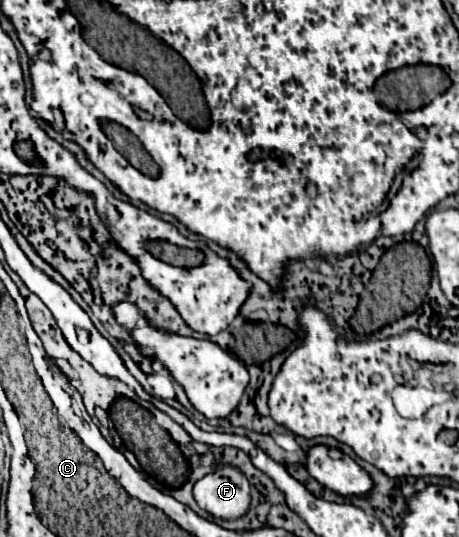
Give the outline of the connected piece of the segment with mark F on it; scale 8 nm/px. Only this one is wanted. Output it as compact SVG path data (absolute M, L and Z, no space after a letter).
M221 465L215 473L197 481L193 497L201 509L227 521L243 517L251 507L249 481L231 465Z

